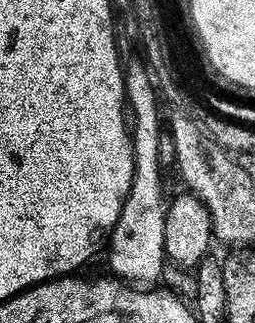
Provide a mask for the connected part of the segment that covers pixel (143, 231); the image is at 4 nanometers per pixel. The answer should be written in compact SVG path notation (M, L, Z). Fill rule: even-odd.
M144 61L128 63L124 71L125 100L131 111L131 141L133 143L133 179L127 192L127 200L123 200L123 212L119 212L119 220L115 220L115 228L109 234L107 251L109 250L109 266L118 274L116 277L125 284L141 284L137 282L153 282L162 277L167 265L164 250L164 218L166 203L161 202L161 173L163 167L159 156L159 136L163 133L163 114L157 111L159 92L154 79Z

